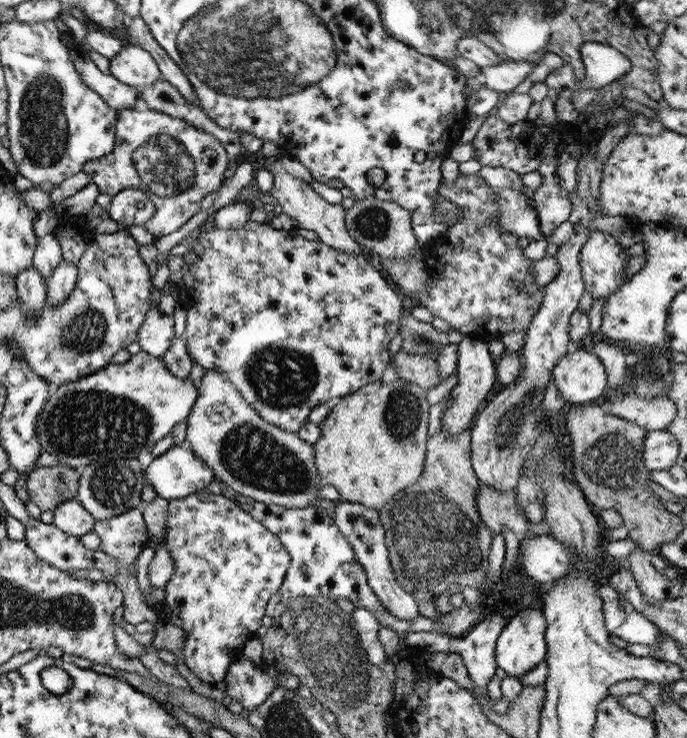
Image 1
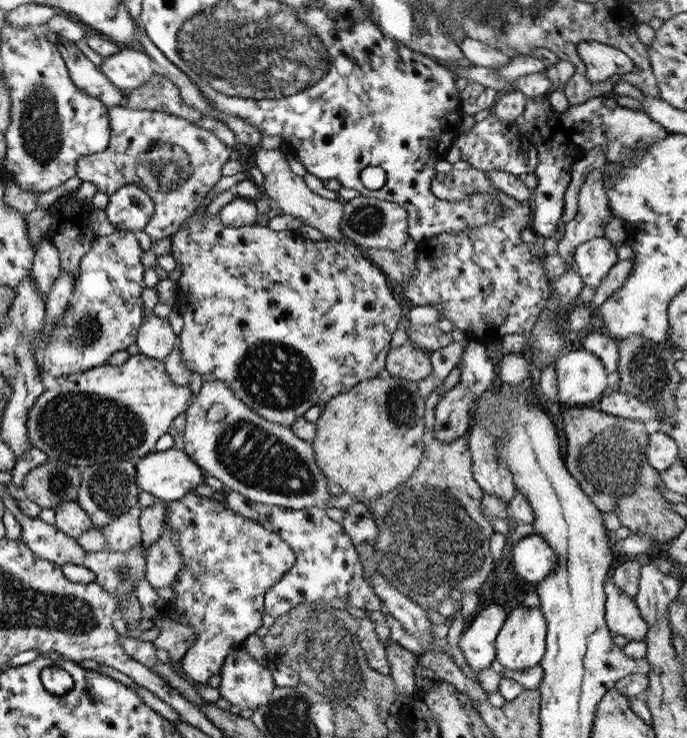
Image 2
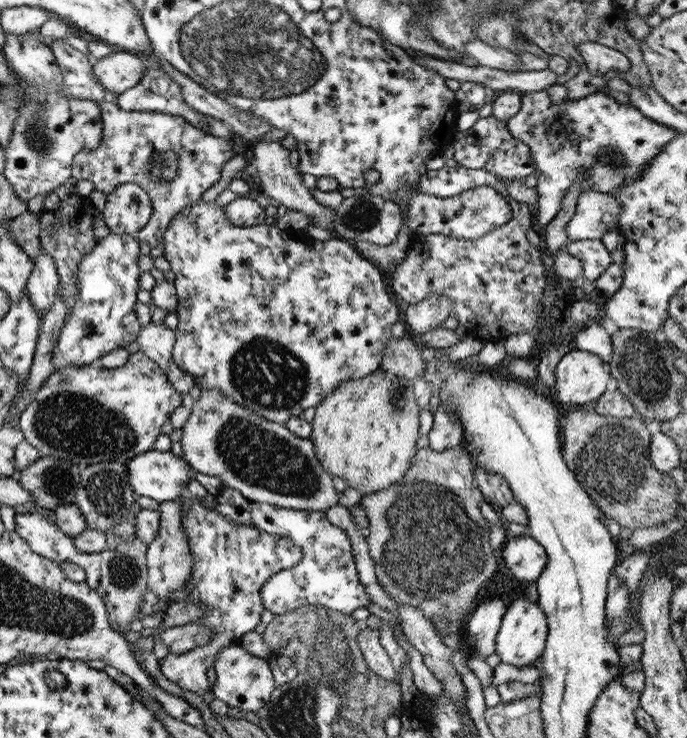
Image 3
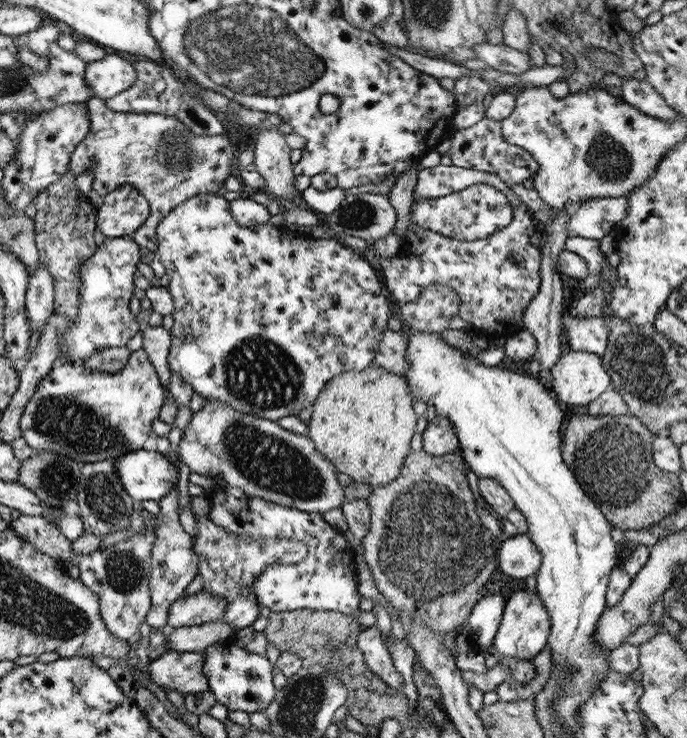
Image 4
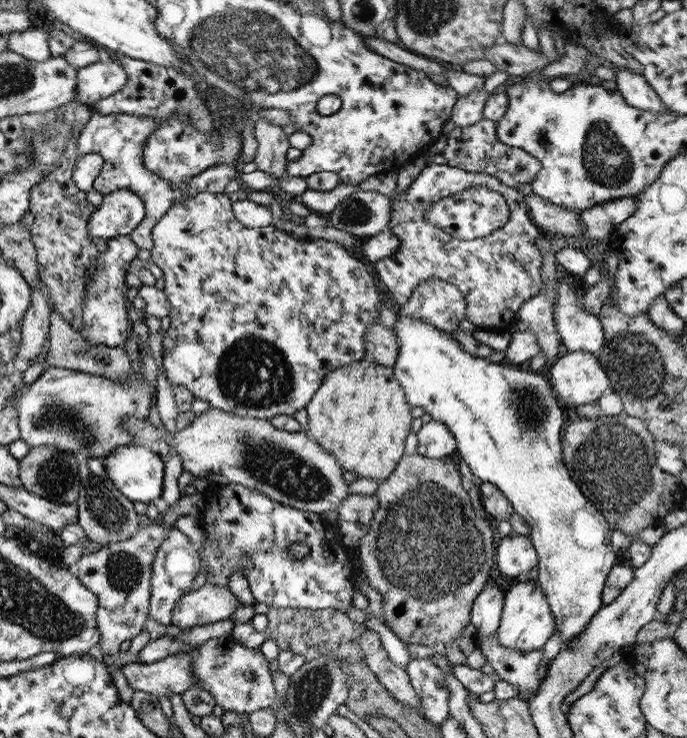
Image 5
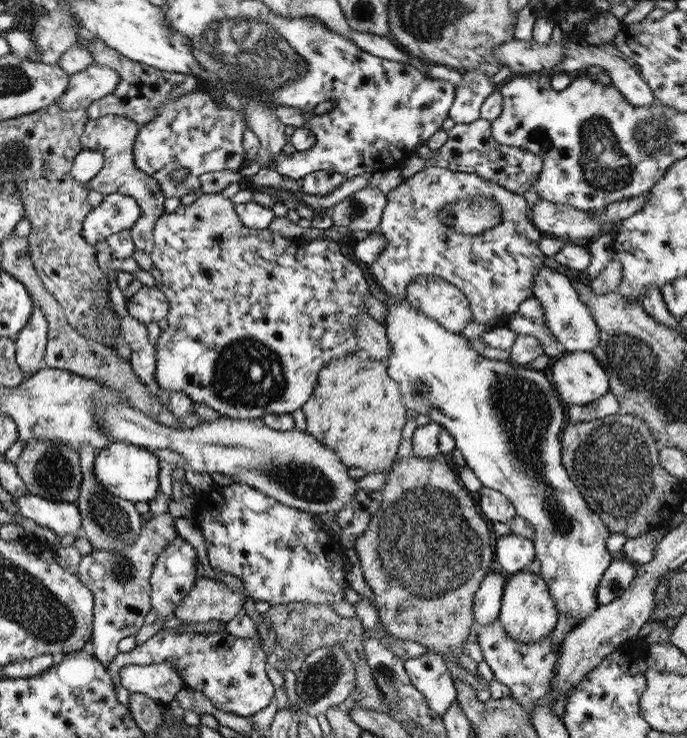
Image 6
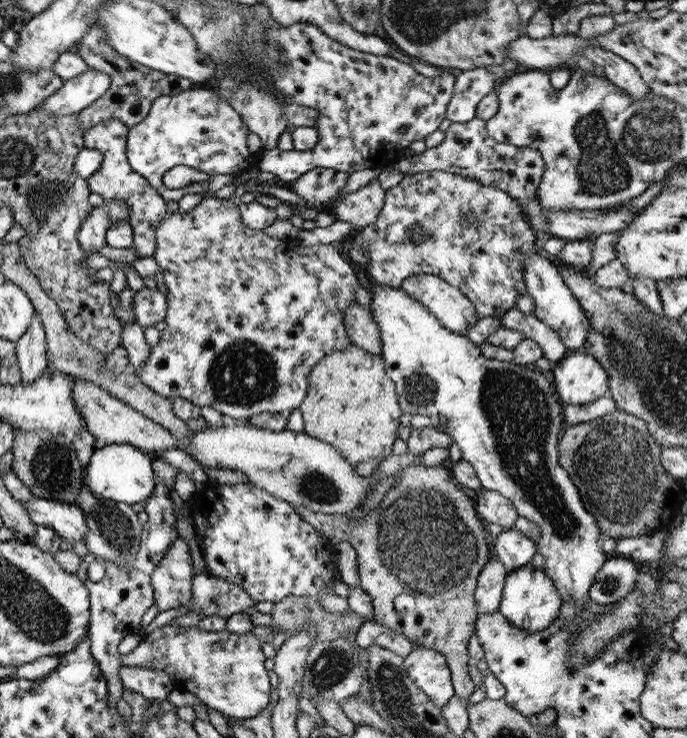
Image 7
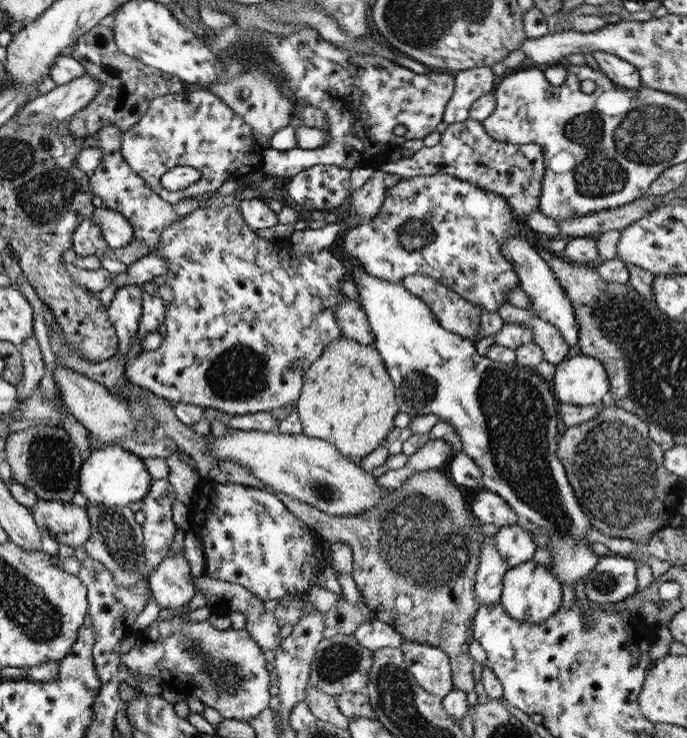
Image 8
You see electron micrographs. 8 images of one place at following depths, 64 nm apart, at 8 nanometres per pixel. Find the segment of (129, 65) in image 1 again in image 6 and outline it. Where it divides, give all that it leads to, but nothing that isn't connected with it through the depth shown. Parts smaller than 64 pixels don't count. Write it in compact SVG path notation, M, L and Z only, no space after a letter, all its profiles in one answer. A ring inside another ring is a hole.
M92 63L69 77L65 90L54 104L61 110L86 109L88 104L110 93L117 81L114 70Z

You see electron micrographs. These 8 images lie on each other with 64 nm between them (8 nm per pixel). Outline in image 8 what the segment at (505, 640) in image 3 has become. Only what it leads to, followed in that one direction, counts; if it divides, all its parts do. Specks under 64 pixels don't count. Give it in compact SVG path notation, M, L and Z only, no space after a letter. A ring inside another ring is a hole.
M525 561L507 568L504 572L499 602L504 611L515 620L529 624L540 623L560 607L561 584L548 566L539 565L534 561Z

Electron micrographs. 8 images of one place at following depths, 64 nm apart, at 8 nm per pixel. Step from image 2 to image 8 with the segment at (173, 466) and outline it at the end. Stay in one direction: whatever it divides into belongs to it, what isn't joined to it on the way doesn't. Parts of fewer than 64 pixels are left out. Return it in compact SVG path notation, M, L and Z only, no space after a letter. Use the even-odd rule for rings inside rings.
M113 443L106 444L103 448L92 449L78 470L76 501L102 506L127 506L129 502L140 501L146 495L151 482L142 460Z

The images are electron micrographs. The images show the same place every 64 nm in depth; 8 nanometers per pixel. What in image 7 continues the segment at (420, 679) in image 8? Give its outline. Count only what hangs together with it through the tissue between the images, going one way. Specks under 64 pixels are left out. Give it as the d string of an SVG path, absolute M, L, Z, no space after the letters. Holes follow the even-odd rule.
M416 645L402 663L413 684L439 708L454 695L450 670L440 652Z

